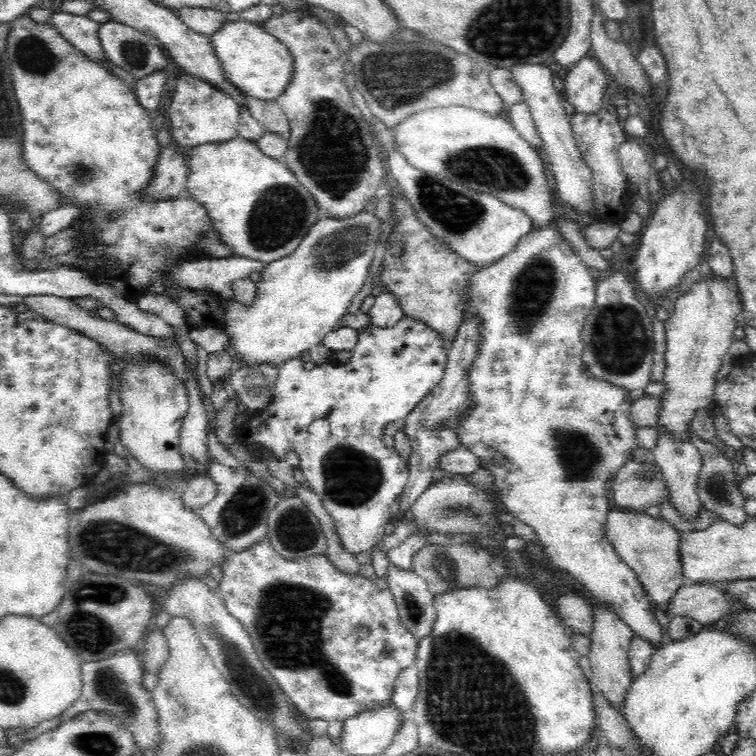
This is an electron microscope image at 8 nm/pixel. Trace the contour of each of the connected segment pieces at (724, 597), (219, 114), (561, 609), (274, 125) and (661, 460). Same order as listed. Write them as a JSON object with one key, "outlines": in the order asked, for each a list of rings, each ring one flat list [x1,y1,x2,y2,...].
{"outlines":[[[683,584,671,598,667,606,669,618,687,616,704,624,710,624,726,618,737,607,731,596,714,584]],[[182,74,177,80,171,100,167,109,167,123,177,146,189,148,208,143,221,143,238,136,239,103,227,92,195,76]],[[568,592,558,599,558,616,564,626,570,626,574,633,588,635,592,632,593,607,591,601,580,597,579,593]],[[247,97,245,105,253,117,264,125,265,130,288,140,291,129,289,120,275,100]],[[659,433,657,445,652,449,655,456,655,464,661,470,664,480,667,480,669,500,676,512,688,520,696,522,698,513,703,509,697,493,697,480,702,468,702,455,699,448,688,440,675,440,669,433]]]}

